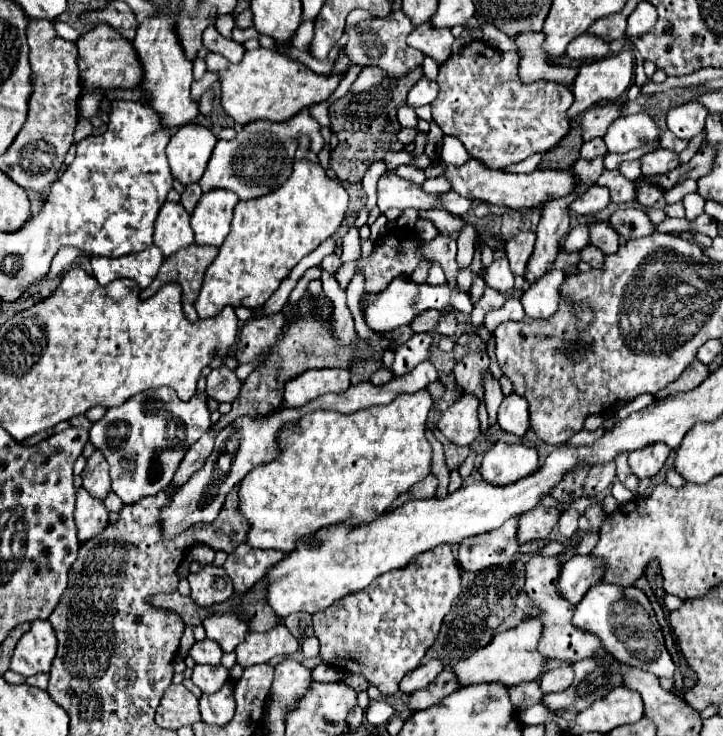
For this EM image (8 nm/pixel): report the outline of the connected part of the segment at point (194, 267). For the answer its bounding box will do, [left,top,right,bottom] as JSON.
[141,245,219,321]

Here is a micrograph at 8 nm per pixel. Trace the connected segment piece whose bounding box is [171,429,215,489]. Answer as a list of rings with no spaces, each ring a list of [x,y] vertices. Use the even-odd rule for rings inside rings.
[[[211,429],[203,435],[203,439],[199,439],[193,447],[189,447],[189,451],[185,453],[173,481],[171,481],[171,487],[173,489],[179,489],[181,485],[185,485],[193,473],[197,473],[203,465],[205,465],[205,459],[211,455],[213,451],[213,435],[211,435]]]

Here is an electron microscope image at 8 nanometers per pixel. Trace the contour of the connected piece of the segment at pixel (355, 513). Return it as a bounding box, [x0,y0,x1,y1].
[239,389,431,553]

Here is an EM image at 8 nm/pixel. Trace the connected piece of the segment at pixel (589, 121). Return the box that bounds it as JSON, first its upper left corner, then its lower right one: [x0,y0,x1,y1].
[581,103,621,141]

